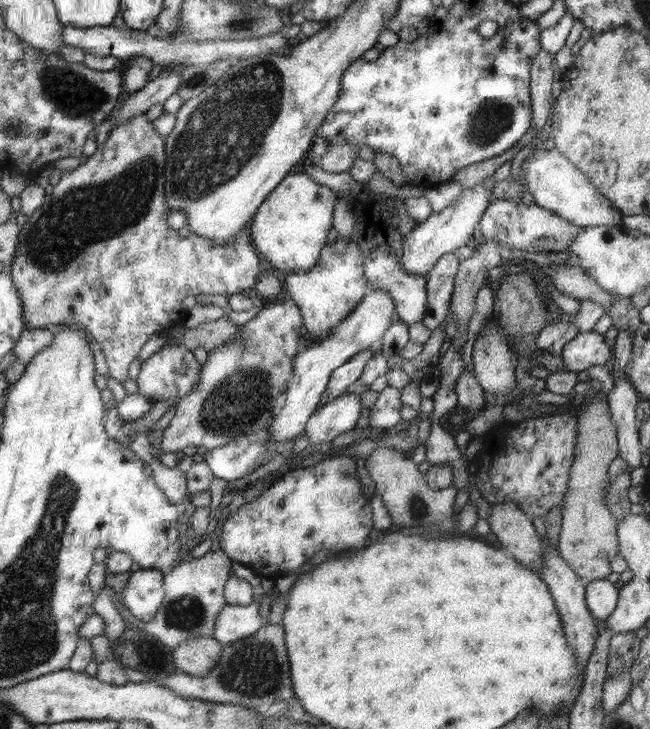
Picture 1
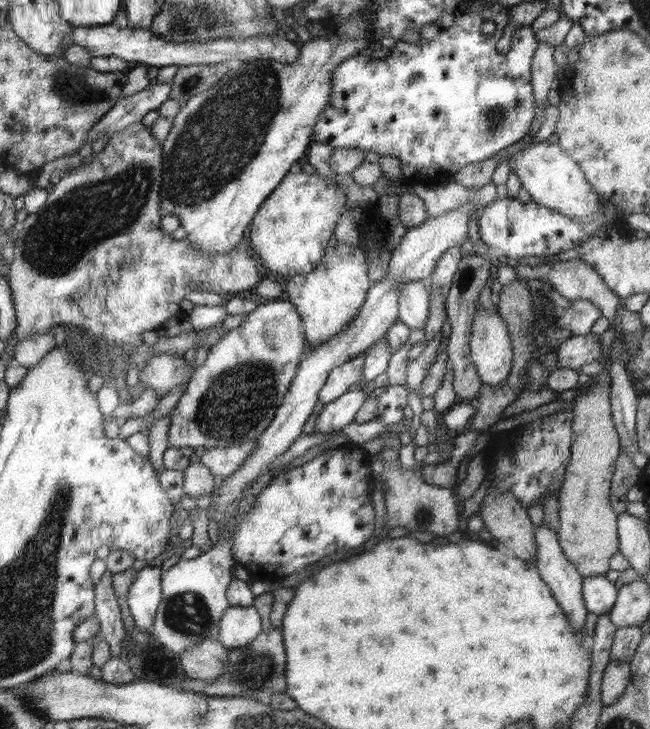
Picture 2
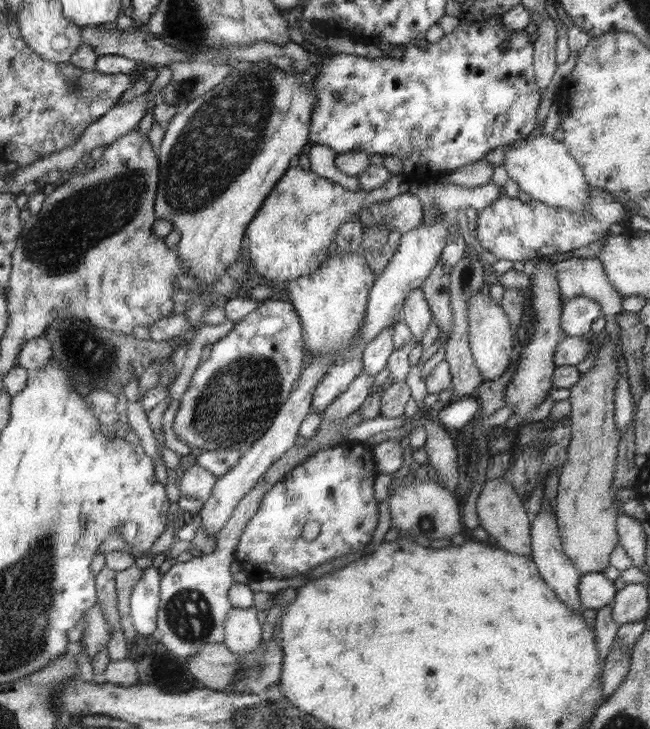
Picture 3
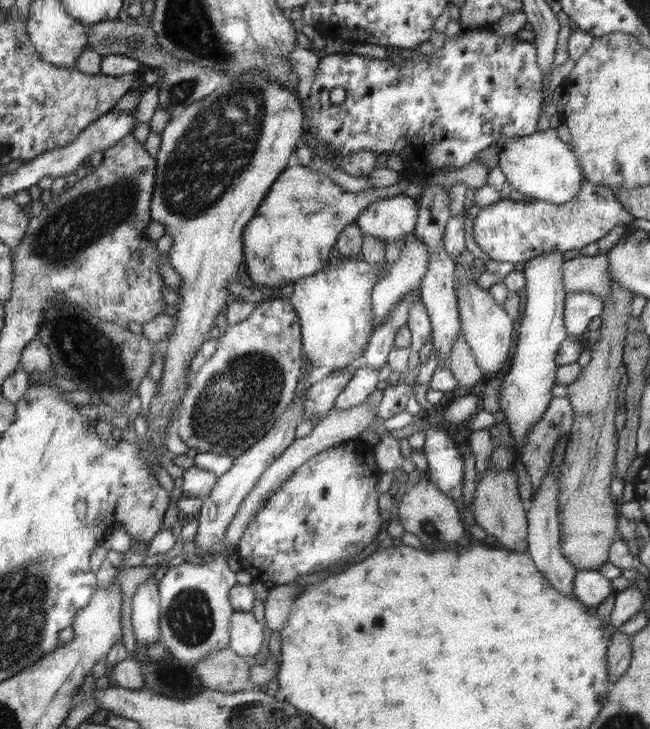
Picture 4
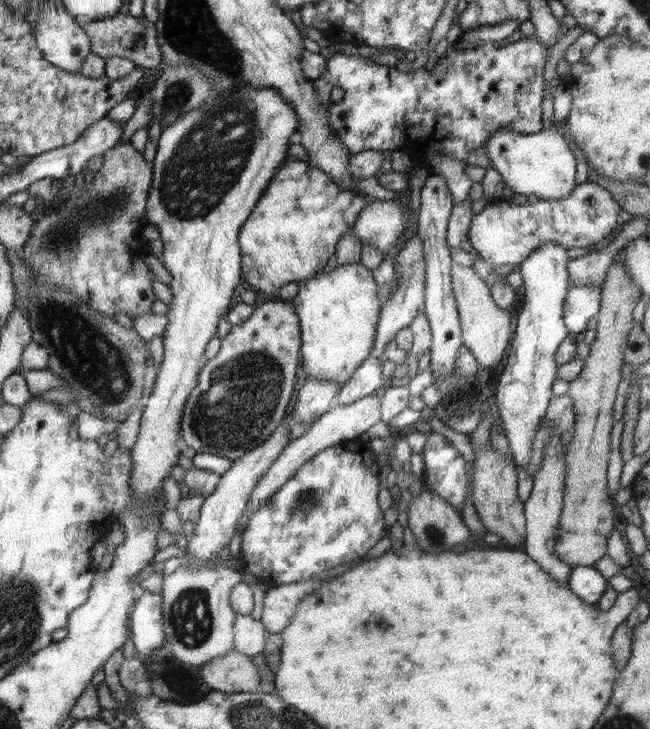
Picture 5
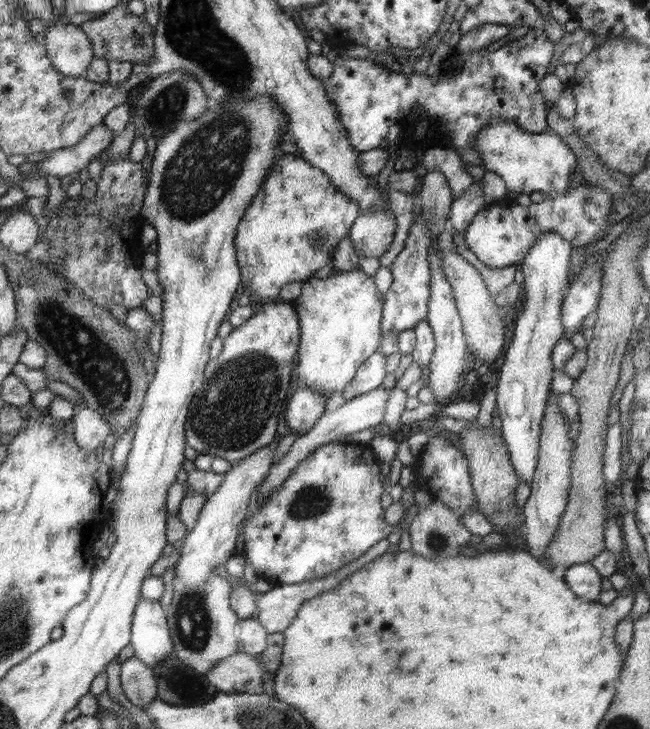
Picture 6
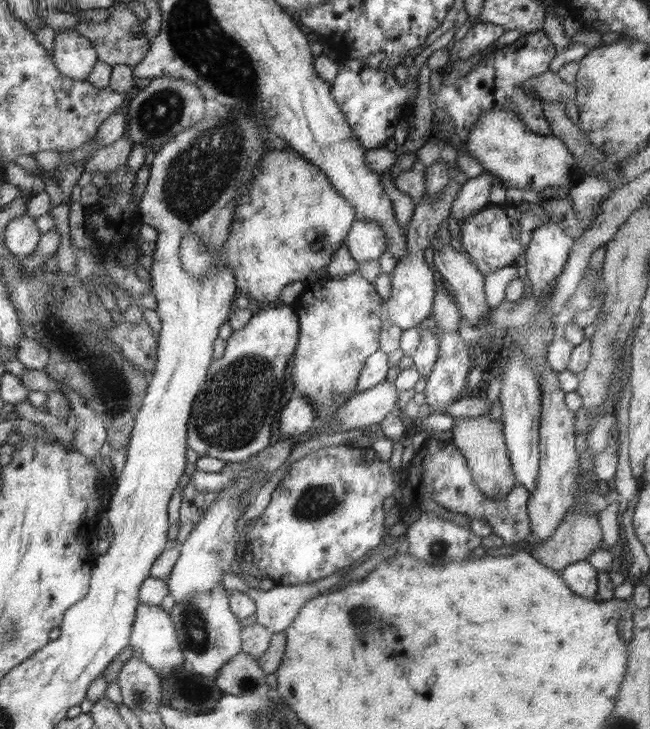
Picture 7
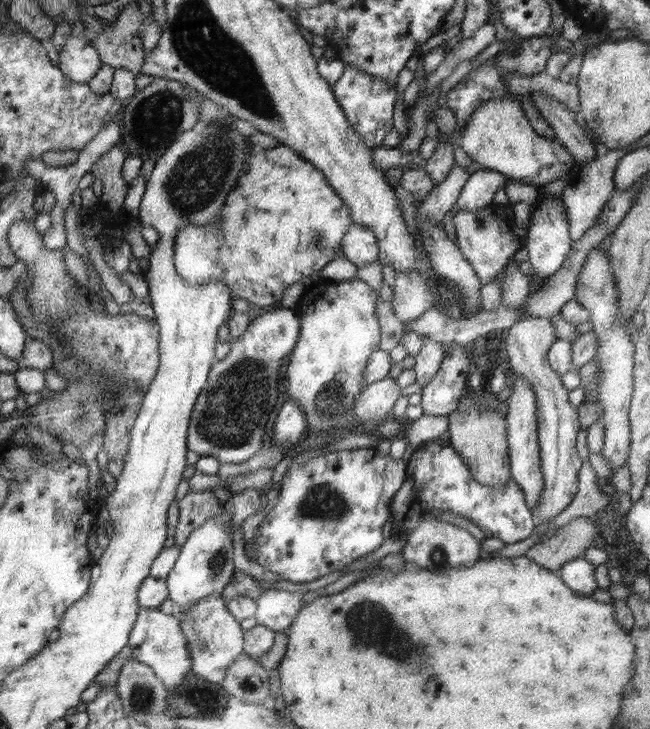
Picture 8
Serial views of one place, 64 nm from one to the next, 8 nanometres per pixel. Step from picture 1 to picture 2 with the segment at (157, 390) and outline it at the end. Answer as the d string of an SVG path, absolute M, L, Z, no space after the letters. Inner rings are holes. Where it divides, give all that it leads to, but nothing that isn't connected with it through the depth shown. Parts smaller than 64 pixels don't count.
M185 354L156 355L140 371L139 380L144 383L145 389L152 388L163 398L172 388L190 381L194 374L196 366L191 366L185 357Z

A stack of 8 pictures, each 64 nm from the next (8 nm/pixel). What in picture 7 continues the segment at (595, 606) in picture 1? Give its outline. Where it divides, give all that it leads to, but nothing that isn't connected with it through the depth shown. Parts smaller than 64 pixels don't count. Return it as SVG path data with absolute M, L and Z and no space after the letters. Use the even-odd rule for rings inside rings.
M588 560L575 562L559 572L565 582L577 595L594 599L599 590L597 570L592 568Z

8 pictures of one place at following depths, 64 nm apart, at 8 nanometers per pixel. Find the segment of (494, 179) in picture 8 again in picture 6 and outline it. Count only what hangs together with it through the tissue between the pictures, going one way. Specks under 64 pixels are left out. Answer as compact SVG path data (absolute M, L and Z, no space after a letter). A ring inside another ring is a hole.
M482 180L472 183L470 188L467 188L458 198L453 200L448 220L450 220L452 234L455 235L456 231L464 233L464 230L472 222L472 218L486 207Z

